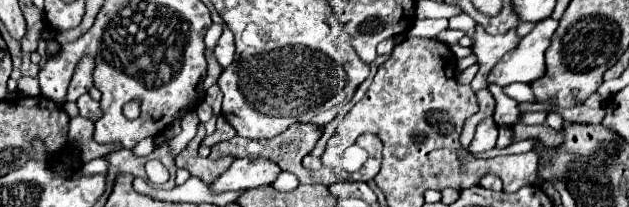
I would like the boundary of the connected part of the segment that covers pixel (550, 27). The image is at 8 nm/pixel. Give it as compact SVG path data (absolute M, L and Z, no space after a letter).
M542 19L534 25L534 29L520 39L518 47L508 51L490 71L488 85L496 83L506 87L510 83L532 83L540 79L544 69L544 51L550 45L550 37L556 31L558 23L554 19Z

